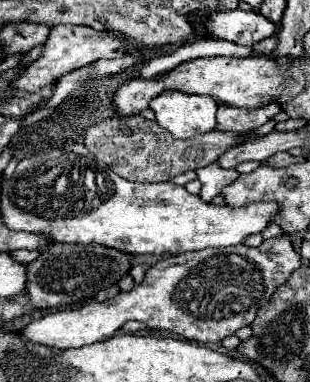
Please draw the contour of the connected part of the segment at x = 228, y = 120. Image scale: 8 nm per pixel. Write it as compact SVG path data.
M271 103L267 107L259 109L243 109L243 107L227 107L219 105L217 109L217 131L233 131L233 133L251 133L253 129L261 127L265 121L269 121L273 115L277 115L281 109L277 103Z

